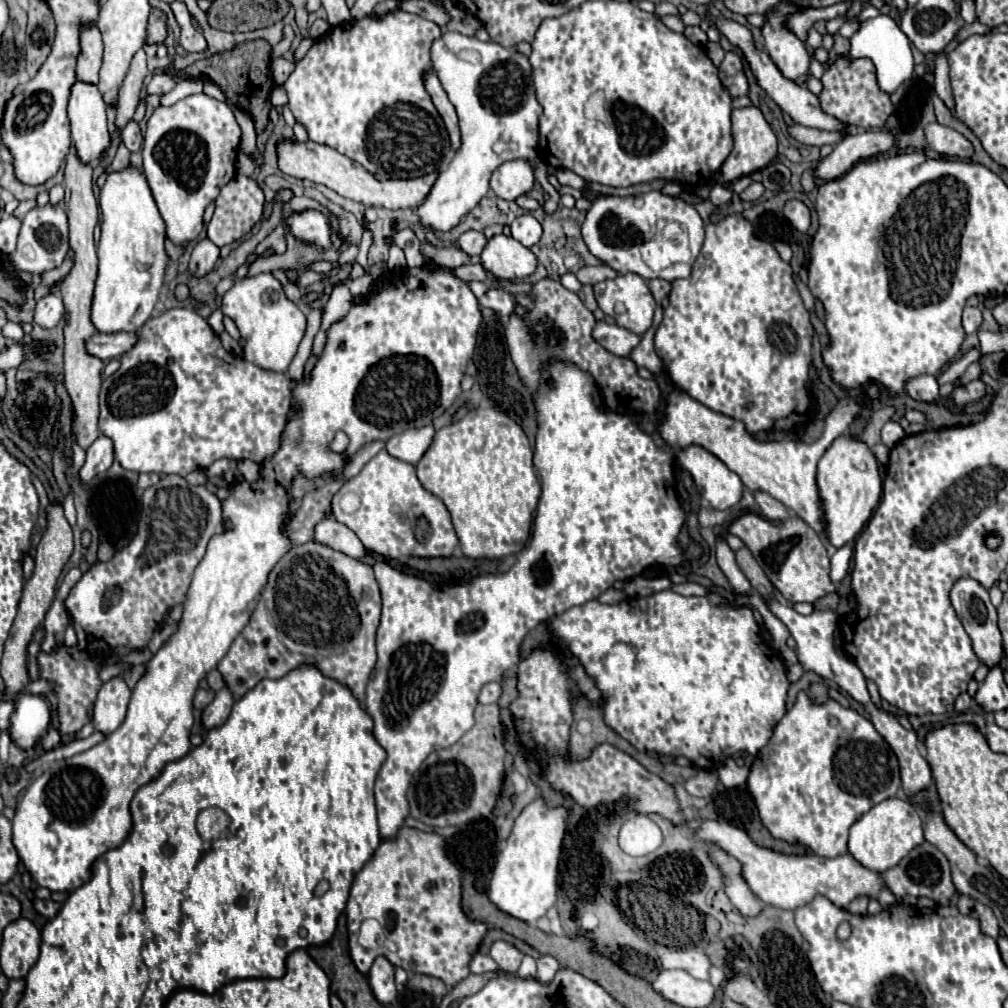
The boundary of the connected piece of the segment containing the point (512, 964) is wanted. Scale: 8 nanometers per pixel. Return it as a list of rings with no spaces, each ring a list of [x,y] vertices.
[[[494,942],[492,948],[490,948],[490,956],[498,962],[498,966],[504,970],[504,972],[510,972],[510,974],[516,974],[518,968],[520,968],[520,962],[522,962],[522,954],[508,942]]]

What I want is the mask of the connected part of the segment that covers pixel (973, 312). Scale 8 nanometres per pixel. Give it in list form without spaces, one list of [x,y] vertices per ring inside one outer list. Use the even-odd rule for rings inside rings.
[[[966,306],[966,308],[964,308],[964,316],[962,316],[962,324],[964,324],[966,334],[978,332],[980,326],[982,326],[982,312],[980,312],[978,308]]]

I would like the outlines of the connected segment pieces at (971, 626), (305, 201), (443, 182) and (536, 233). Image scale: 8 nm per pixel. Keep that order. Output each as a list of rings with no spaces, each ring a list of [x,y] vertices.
[[[964,578],[964,580],[958,580],[954,584],[950,600],[952,600],[952,606],[956,608],[956,614],[960,616],[962,624],[964,624],[966,634],[972,640],[974,652],[980,658],[980,662],[986,664],[988,668],[1000,666],[1002,656],[1004,656],[1004,652],[1002,652],[1004,648],[1002,648],[1002,636],[1000,636],[1000,630],[998,630],[998,624],[996,624],[996,608],[992,606],[988,592],[984,588],[980,588],[980,584],[976,584],[976,580]]]
[[[294,196],[290,202],[286,202],[284,204],[284,214],[288,214],[288,212],[292,212],[292,210],[304,210],[304,208],[320,208],[322,212],[326,212],[326,214],[330,214],[326,208],[322,208],[318,202],[314,202],[314,200],[310,200],[310,198],[304,198],[304,196]]]
[[[444,30],[442,36],[432,42],[430,56],[432,68],[458,112],[462,144],[448,168],[438,174],[438,180],[426,200],[416,208],[416,214],[426,230],[450,232],[478,206],[480,198],[486,196],[490,174],[500,164],[536,156],[538,116],[542,114],[542,106],[534,96],[528,58],[512,48]]]
[[[532,214],[518,216],[510,224],[510,230],[512,230],[512,238],[516,238],[526,248],[532,248],[542,236],[542,226],[538,224],[538,220]]]

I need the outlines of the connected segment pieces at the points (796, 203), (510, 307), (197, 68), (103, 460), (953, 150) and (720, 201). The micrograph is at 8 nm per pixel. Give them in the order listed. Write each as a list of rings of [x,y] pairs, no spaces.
[[[788,200],[784,204],[784,218],[788,218],[798,232],[806,232],[810,228],[810,210],[802,200]]]
[[[488,290],[482,298],[480,298],[480,306],[484,308],[490,308],[502,316],[524,316],[526,314],[526,308],[522,308],[518,302],[514,302],[514,298],[506,292],[500,292],[500,290]]]
[[[266,40],[244,42],[238,48],[234,48],[232,52],[214,54],[206,60],[196,62],[194,66],[188,66],[184,70],[184,74],[194,76],[194,78],[208,78],[208,80],[216,82],[222,88],[222,92],[226,94],[230,104],[236,104],[238,108],[246,110],[252,116],[256,132],[264,130],[264,126],[268,122],[268,112],[270,112],[268,96],[274,86],[272,72],[270,72],[270,44]]]
[[[98,436],[98,440],[86,452],[86,462],[78,474],[80,484],[88,486],[98,474],[106,472],[112,466],[112,462],[114,462],[112,442],[106,436]]]
[[[938,122],[926,124],[924,126],[924,136],[926,136],[926,146],[932,148],[938,154],[950,156],[950,158],[960,158],[960,160],[968,160],[974,152],[972,144],[954,128],[942,126]]]
[[[714,186],[710,190],[710,200],[716,204],[716,206],[724,206],[724,204],[730,204],[732,202],[732,192],[726,188],[726,186]]]

